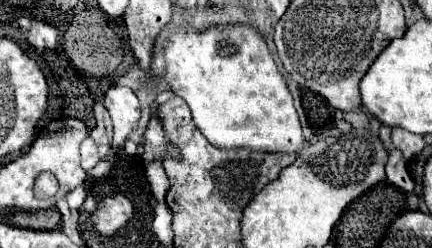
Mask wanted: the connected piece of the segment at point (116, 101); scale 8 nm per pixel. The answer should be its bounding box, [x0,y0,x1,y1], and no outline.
[104,85,140,149]

